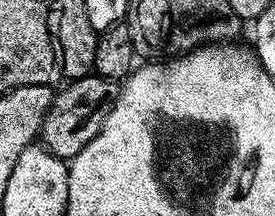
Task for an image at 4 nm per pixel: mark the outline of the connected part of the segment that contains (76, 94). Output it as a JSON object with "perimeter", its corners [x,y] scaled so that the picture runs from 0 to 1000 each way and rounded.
{"perimeter":[[[356,343],[302,352],[287,370],[262,370],[229,407],[196,431],[185,505],[171,519],[156,556],[156,606],[149,616],[153,662],[171,699],[218,741],[255,745],[262,722],[276,722],[367,602],[396,509],[418,495],[425,440],[422,375],[385,370]]]}

